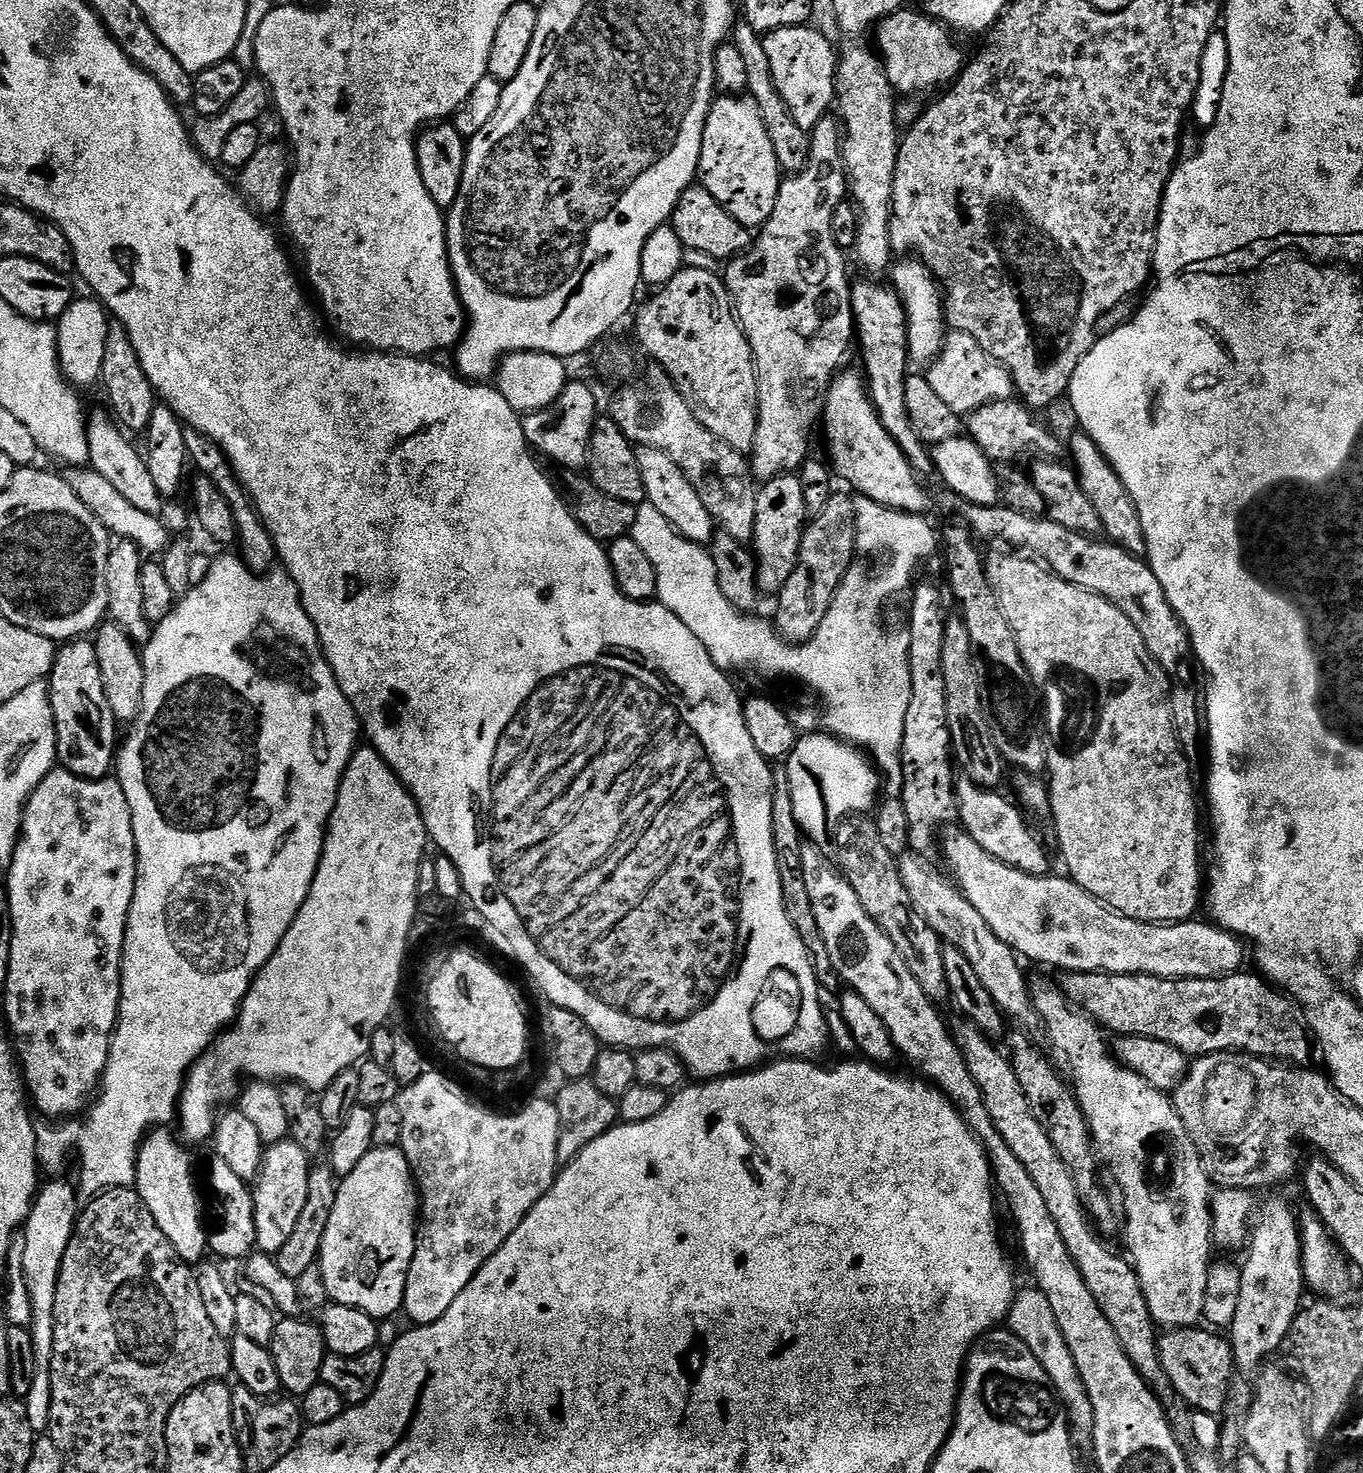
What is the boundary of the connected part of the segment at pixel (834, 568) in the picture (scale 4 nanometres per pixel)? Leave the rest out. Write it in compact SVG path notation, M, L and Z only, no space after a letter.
M833 493L822 514L809 521L799 548L799 562L790 580L777 595L778 610L772 622L779 635L789 643L803 643L813 636L825 618L849 566L855 561L856 511L853 497L846 494Z

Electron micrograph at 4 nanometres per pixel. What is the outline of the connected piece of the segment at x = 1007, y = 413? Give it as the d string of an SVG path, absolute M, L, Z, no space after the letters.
M1019 399L995 400L969 412L966 417L966 435L984 451L988 459L1000 466L1020 462L1023 456L1031 458L1056 458L1062 452L1062 441L1048 428L1047 423L1035 420L1033 409Z

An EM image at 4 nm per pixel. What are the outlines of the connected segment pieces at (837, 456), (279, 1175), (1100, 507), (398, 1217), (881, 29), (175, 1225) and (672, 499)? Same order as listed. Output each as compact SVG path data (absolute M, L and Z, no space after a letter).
M841 371L826 388L828 397L824 400L824 436L828 439L828 452L832 455L831 467L839 479L841 476L853 488L848 487L853 493L870 498L882 506L893 508L899 512L924 516L927 508L932 504L932 496L920 485L921 477L910 466L906 454L902 454L902 450L894 442L894 438L890 438L890 434L886 434L876 413L876 408L872 405L872 399L868 397L865 381L862 379L861 373L856 372Z
M290 1138L271 1145L264 1154L264 1166L260 1173L260 1179L254 1184L254 1199L256 1201L256 1248L259 1251L275 1254L286 1246L286 1241L290 1239L290 1233L298 1223L299 1216L302 1215L302 1206L306 1203L306 1182L310 1171L309 1153L302 1150Z
M1077 430L1071 440L1067 441L1066 448L1067 451L1068 448L1072 451L1071 463L1075 467L1076 475L1080 477L1082 490L1086 490L1090 502L1094 502L1094 508L1098 510L1098 516L1102 518L1103 533L1107 539L1120 548L1126 549L1131 556L1143 557L1146 553L1146 542L1142 518L1138 518L1138 506L1134 506L1134 502L1128 499L1126 486L1122 486L1110 462L1102 454L1102 450L1098 450L1094 438L1087 436L1083 430Z
M373 1147L370 1154L366 1154L366 1158L362 1158L362 1162L358 1162L358 1166L354 1166L354 1170L349 1176L343 1177L339 1181L336 1189L336 1201L334 1202L334 1210L330 1213L330 1222L326 1225L326 1238L322 1238L322 1250L320 1251L320 1259L318 1261L322 1272L322 1278L325 1279L326 1290L328 1291L329 1301L333 1304L345 1304L351 1308L362 1310L373 1318L392 1318L395 1312L399 1313L404 1307L404 1295L406 1294L406 1278L410 1270L410 1262L414 1258L414 1250L416 1249L416 1234L418 1231L418 1189L416 1181L412 1175L412 1168L408 1164L408 1160L404 1157L399 1147L394 1148L378 1148Z
M901 10L881 20L875 29L875 47L884 61L884 69L897 93L928 92L931 88L943 89L964 71L966 55L956 45L957 37L939 20L933 20L923 11Z
M160 1126L149 1131L141 1140L136 1155L134 1187L142 1198L146 1210L154 1214L154 1222L158 1222L158 1230L162 1230L166 1238L170 1238L170 1246L178 1250L178 1254L186 1263L196 1266L205 1259L208 1232L200 1221L200 1196L196 1193L195 1182L192 1181L192 1164L184 1153L185 1145L179 1139L176 1141L168 1131L167 1127Z
M641 447L636 457L638 470L642 470L642 486L646 486L645 501L652 504L654 510L659 510L662 518L666 518L666 522L670 522L670 526L674 526L690 542L711 545L714 525L710 510L706 510L702 498L698 498L698 490L690 486L690 478L682 474L681 468L670 459L670 454L657 448Z

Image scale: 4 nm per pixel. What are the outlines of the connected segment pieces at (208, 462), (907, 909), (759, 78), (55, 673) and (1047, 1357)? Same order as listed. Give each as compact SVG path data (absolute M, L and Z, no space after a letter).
M185 427L184 432L188 459L193 465L196 463L195 471L199 475L210 478L210 482L214 482L214 486L218 486L218 490L222 490L222 498L226 498L226 502L230 502L230 510L234 510L240 559L244 561L244 565L251 572L267 574L273 571L278 564L274 538L268 527L264 525L264 520L256 513L256 506L252 503L252 497L248 495L248 492L242 486L242 482L236 477L236 472L232 469L232 463L228 461L224 451L206 434L190 427Z
M853 814L836 825L835 863L844 879L850 882L850 886L854 886L854 894L858 894L858 902L862 902L866 914L870 914L886 938L894 942L898 954L902 954L906 966L910 966L910 974L918 978L918 986L922 986L922 990L933 1002L947 1001L949 995L946 970L942 967L942 938L930 927L926 918L914 910L914 902L910 902L910 894L906 894L906 886L902 882L897 857L892 857L879 826L868 819L872 818L864 814Z
M740 18L734 24L734 43L738 54L742 54L746 66L747 95L751 96L753 102L758 106L762 114L762 122L766 122L766 134L770 134L770 146L774 146L774 154L780 163L781 173L799 172L808 163L812 138L805 128L798 126L798 122L794 122L794 114L790 114L774 82L774 74L770 70L770 58L766 58L763 39L743 18Z
M77 638L65 643L57 651L56 661L46 680L48 701L52 707L52 724L56 727L56 759L59 767L65 772L72 772L84 780L103 780L113 771L114 761L118 756L118 721L112 715L106 702L106 690L102 686L102 678L98 670L96 646L91 639Z
M1035 1286L1017 1291L1012 1308L1008 1311L1007 1327L1019 1340L1030 1346L1030 1354L1040 1364L1042 1370L1050 1378L1059 1403L1068 1407L1066 1419L1070 1425L1073 1441L1077 1445L1091 1445L1094 1430L1094 1406L1090 1406L1090 1398L1086 1394L1086 1386L1078 1374L1072 1361L1070 1346L1066 1346L1066 1338L1062 1338L1062 1330L1058 1330L1058 1322L1054 1318L1054 1310L1050 1310L1050 1302L1046 1302L1046 1294Z

